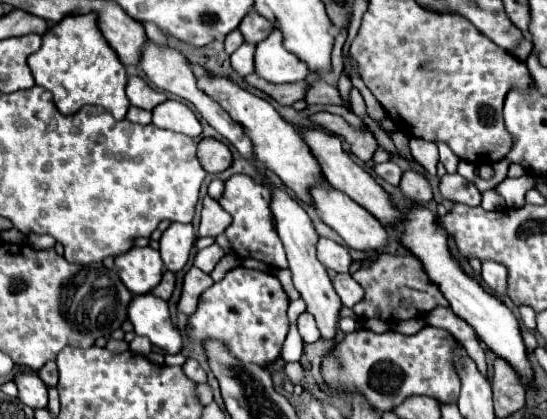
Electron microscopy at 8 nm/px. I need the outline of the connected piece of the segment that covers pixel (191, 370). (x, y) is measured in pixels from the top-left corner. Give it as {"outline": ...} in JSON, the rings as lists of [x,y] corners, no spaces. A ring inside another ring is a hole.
{"outline":[[[187,358],[185,366],[183,366],[183,372],[185,372],[185,374],[187,374],[187,378],[189,378],[189,380],[193,380],[195,384],[201,384],[201,382],[205,382],[205,380],[207,380],[207,374],[205,374],[205,372],[203,372],[203,368],[197,364],[197,360]]]}

